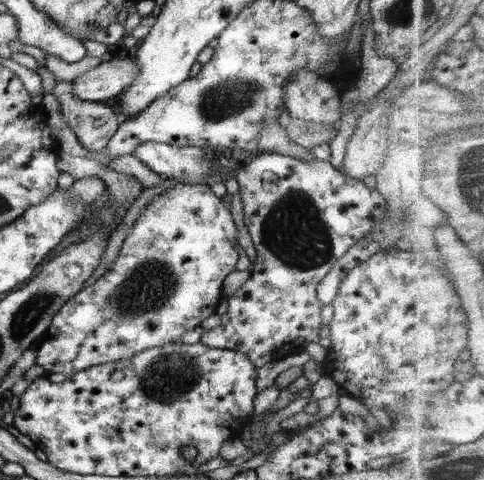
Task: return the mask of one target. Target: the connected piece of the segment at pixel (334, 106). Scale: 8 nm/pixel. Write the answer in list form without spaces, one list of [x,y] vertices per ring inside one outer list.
[[[298,69],[286,81],[285,108],[290,118],[302,118],[322,124],[340,123],[341,95],[332,81],[322,79],[316,71]]]

